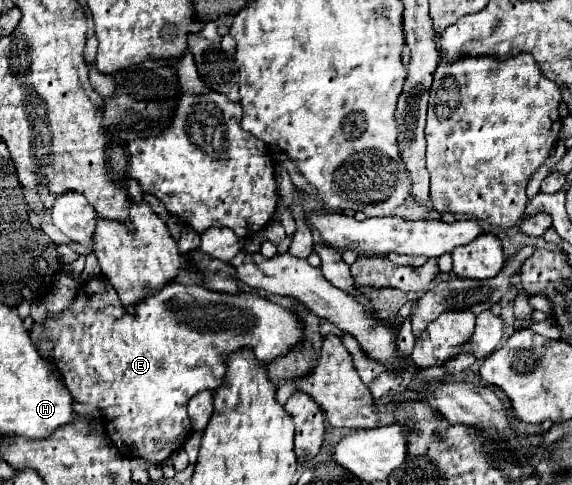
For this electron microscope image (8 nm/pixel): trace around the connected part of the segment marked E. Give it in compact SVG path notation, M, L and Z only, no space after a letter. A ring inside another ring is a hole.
M105 278L99 282L99 288L105 284L105 292L89 294L89 290L81 290L69 310L59 316L47 316L45 326L35 324L31 338L55 340L53 364L61 372L73 400L93 404L105 414L105 430L127 458L163 462L183 446L183 440L191 432L187 402L201 390L215 392L225 384L225 356L247 348L253 350L255 358L267 368L273 360L285 356L303 340L303 322L291 308L283 308L253 292L223 294L201 286L173 282L147 296L139 306L125 308L121 300L117 300L117 292L111 284Z

